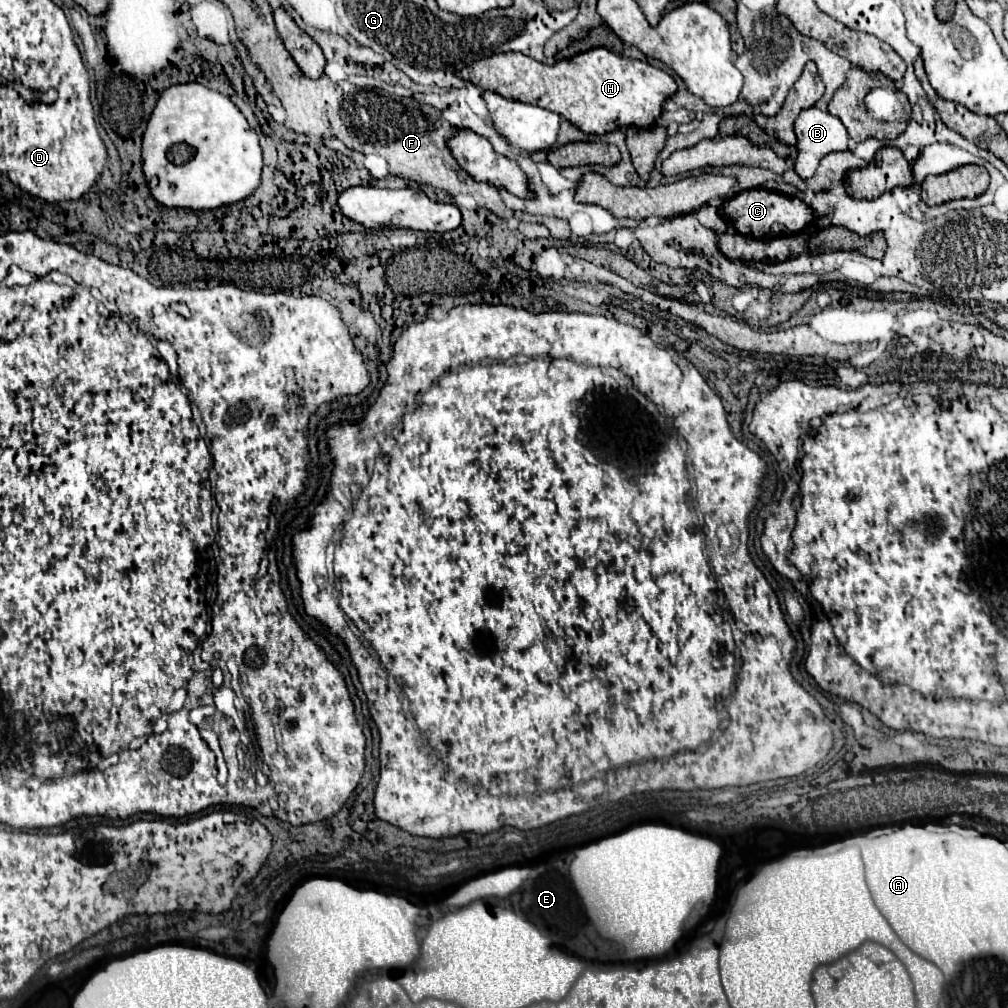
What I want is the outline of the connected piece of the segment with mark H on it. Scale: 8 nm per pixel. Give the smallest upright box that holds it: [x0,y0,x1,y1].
[457,48,677,134]

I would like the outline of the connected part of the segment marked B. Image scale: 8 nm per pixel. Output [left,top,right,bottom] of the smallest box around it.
[795,108,849,180]

